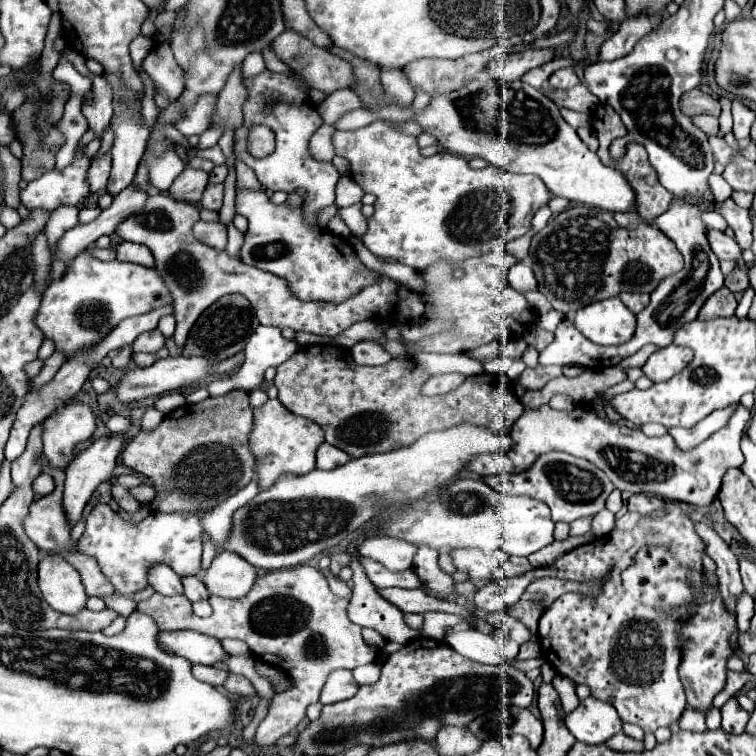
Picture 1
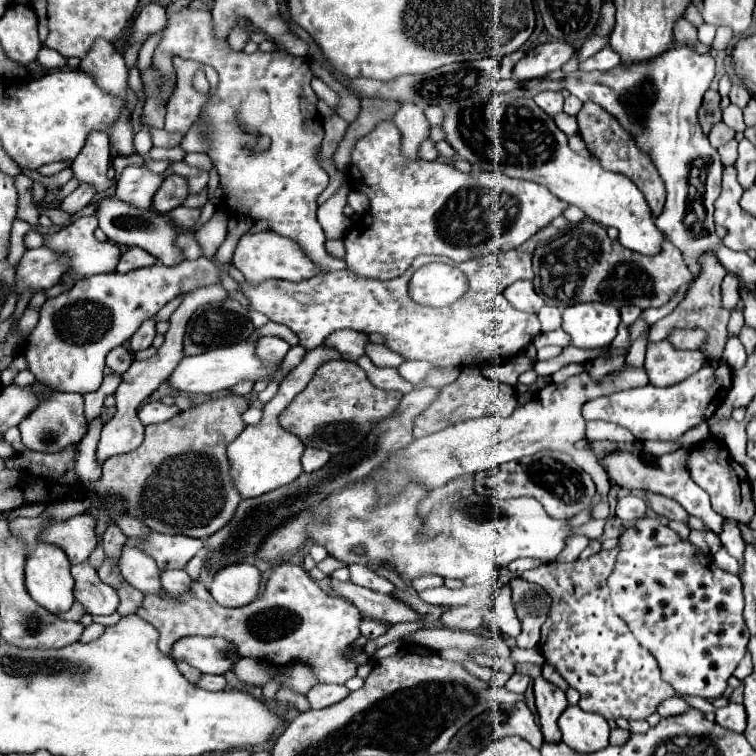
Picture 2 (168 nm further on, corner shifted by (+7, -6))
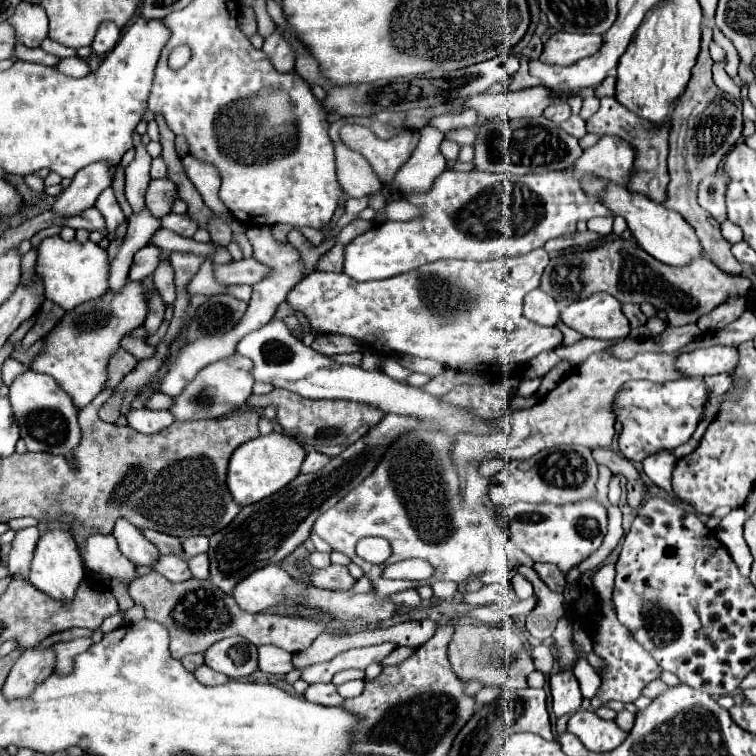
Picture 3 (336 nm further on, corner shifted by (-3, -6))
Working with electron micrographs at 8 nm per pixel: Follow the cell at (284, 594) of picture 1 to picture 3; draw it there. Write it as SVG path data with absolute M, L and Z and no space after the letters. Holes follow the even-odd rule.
M150 571L144 577L138 577L128 587L130 597L136 605L142 605L146 619L158 621L170 633L170 653L176 659L182 659L188 653L204 653L208 645L232 635L248 639L252 645L276 645L288 653L298 653L308 649L308 645L320 633L336 633L330 623L312 621L304 617L282 617L274 613L246 613L236 601L216 589L210 579L188 579L182 583L172 583L164 575Z

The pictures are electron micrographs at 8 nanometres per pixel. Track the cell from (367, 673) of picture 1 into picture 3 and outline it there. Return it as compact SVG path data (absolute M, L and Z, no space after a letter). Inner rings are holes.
M358 679L358 681L346 681L338 687L338 693L344 697L344 699L352 699L352 697L358 697L364 689L364 681Z

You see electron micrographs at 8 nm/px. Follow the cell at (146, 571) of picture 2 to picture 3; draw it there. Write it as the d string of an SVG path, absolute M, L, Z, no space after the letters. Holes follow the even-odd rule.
M122 517L116 521L112 535L116 537L122 555L126 555L132 563L136 563L138 567L142 565L154 567L158 559L158 549L144 537L142 529L132 527L132 523Z

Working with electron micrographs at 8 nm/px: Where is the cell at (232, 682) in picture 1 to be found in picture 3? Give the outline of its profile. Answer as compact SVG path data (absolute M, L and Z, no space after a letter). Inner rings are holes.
M206 665L196 667L194 677L196 677L200 683L204 683L204 685L222 685L222 683L226 683L226 681L228 681L228 677L226 677L226 675L218 673L218 671L214 671L214 669L206 667Z

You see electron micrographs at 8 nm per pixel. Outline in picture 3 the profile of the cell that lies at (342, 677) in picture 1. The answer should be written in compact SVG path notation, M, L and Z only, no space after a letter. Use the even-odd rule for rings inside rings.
M334 683L308 685L308 689L304 691L304 699L312 701L312 703L320 703L320 705L342 705L344 703L344 699L338 695Z

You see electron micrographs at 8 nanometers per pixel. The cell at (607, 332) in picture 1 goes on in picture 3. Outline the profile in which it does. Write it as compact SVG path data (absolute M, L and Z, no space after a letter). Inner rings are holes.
M594 293L562 309L560 321L594 339L624 339L630 333L628 319L620 309L620 301L610 293Z

